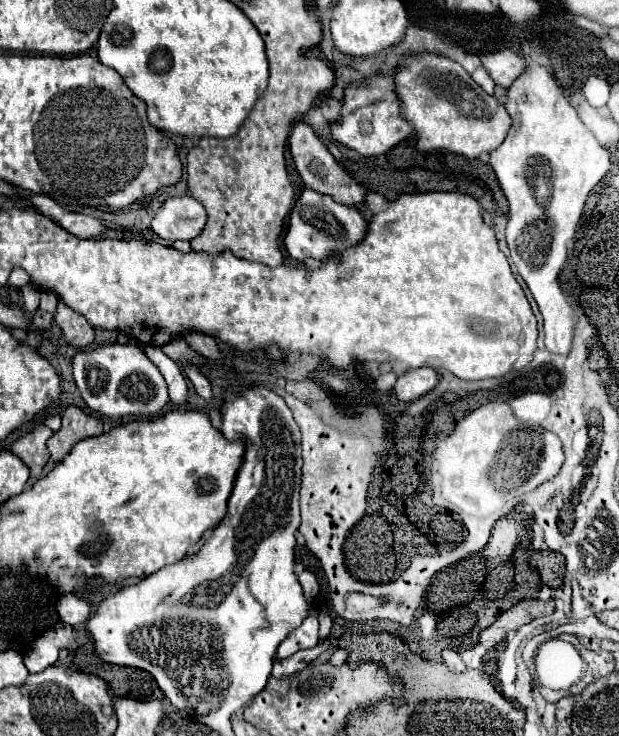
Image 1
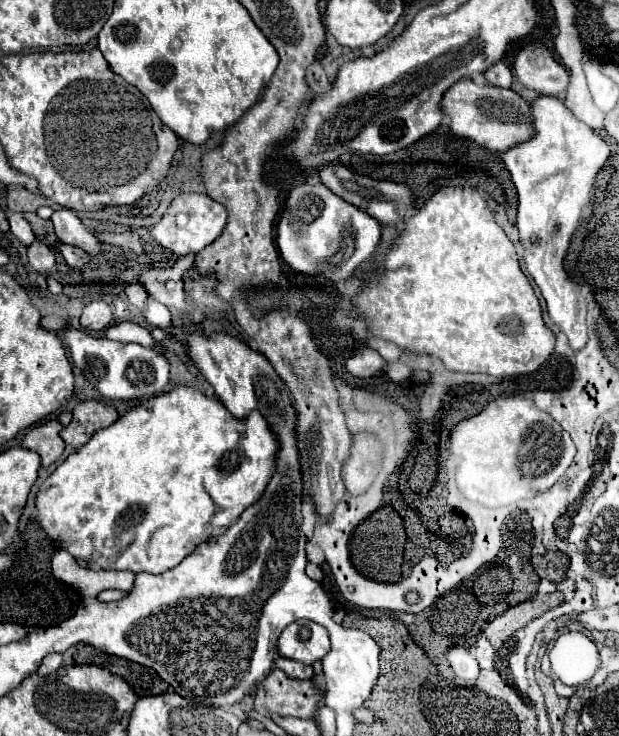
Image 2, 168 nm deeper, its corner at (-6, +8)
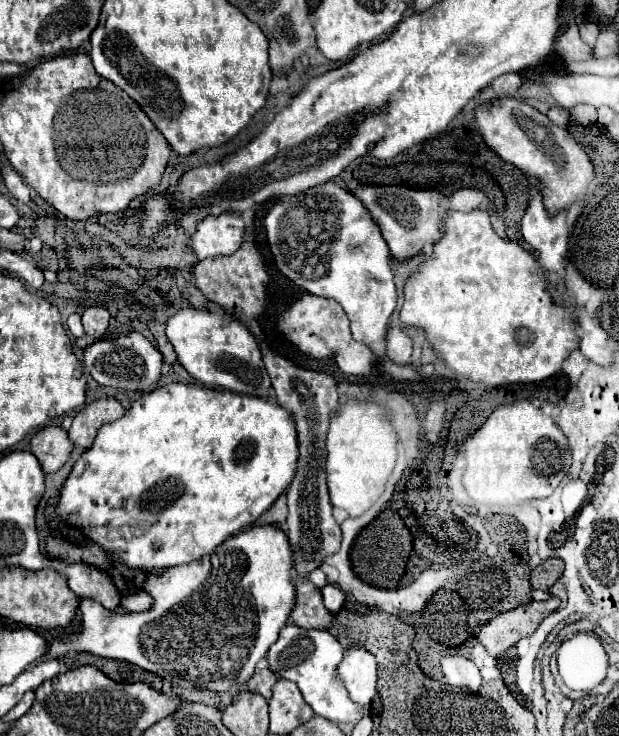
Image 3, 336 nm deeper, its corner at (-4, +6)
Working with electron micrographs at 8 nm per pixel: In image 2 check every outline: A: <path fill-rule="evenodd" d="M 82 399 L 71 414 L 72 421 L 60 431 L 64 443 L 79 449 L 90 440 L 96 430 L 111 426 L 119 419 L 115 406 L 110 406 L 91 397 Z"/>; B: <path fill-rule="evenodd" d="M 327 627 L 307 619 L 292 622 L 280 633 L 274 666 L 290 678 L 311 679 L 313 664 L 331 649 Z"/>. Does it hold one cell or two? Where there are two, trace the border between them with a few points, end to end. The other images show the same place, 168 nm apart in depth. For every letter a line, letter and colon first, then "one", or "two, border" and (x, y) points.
A: one
B: two, border (277, 655), (294, 659), (311, 665)

